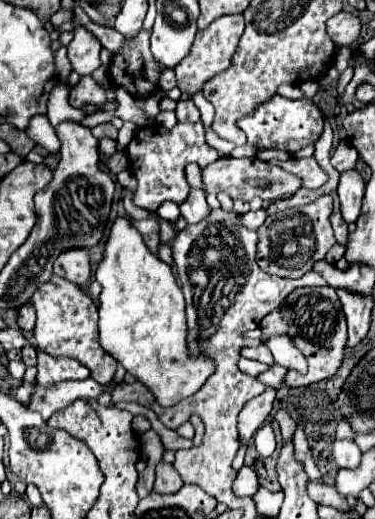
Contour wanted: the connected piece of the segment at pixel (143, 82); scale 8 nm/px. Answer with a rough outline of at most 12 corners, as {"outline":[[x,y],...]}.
{"outline":[[151,30],[125,38],[109,78],[133,98],[159,88],[161,66],[149,50]]}

